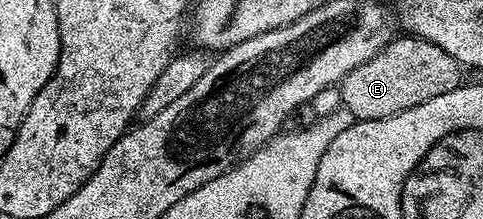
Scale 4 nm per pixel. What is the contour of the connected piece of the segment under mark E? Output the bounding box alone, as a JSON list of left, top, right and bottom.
[340,35,463,121]

